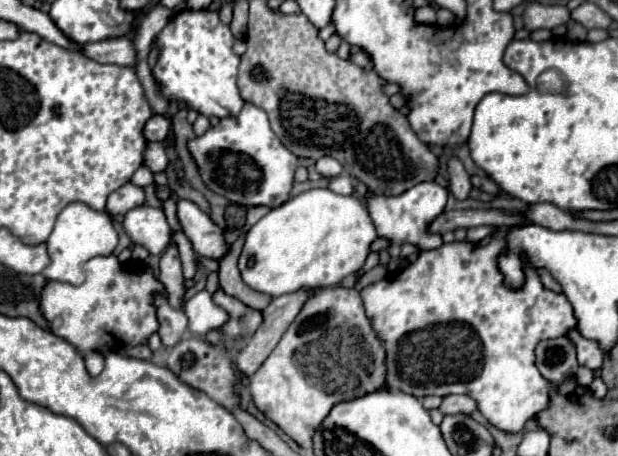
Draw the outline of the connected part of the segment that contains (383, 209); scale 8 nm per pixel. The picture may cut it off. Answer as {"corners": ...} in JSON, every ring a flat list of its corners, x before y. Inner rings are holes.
{"corners":[[435,181,419,183,399,197,385,197,385,195,375,195,375,193,367,195,367,209,369,209,371,221,375,223,377,235,387,237,391,241,389,255,393,259,395,259,395,253,399,255,399,247,403,243,415,243,415,245,419,245,419,249,437,249,443,245,441,235,427,233,427,225,443,211,443,207,447,203,447,195,449,195,447,189,443,189]]}

